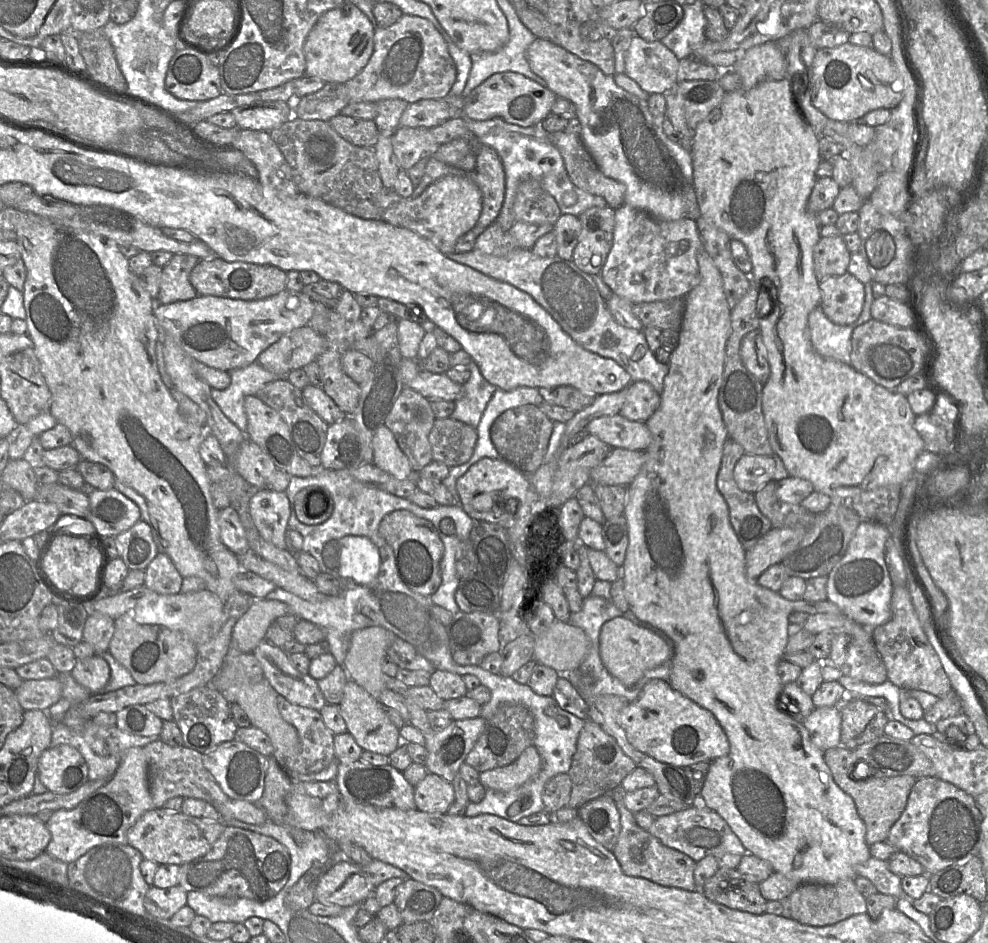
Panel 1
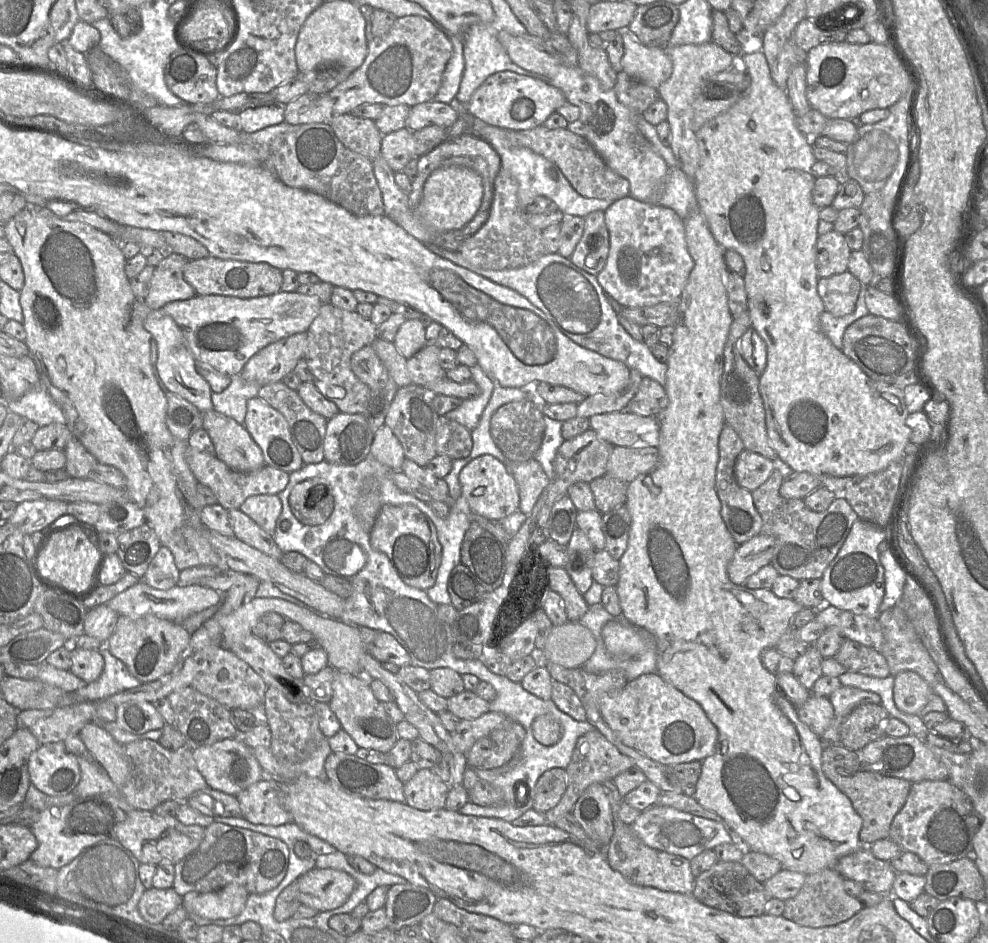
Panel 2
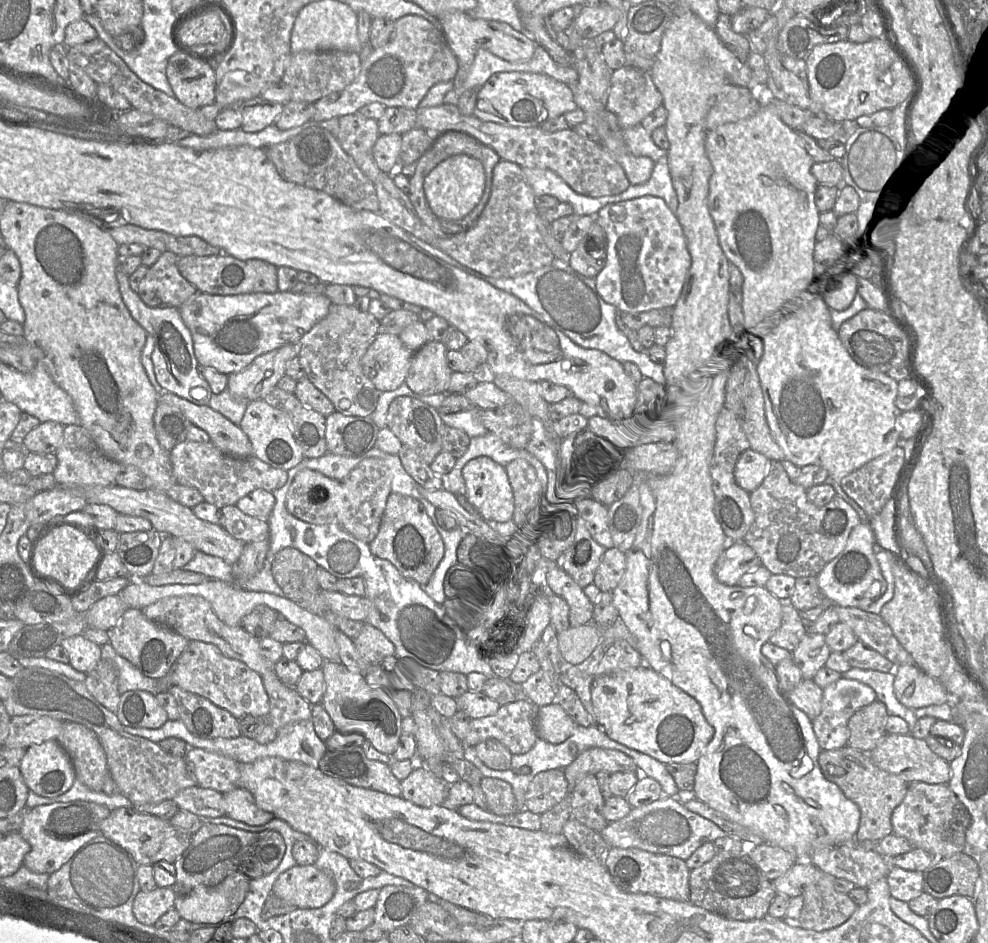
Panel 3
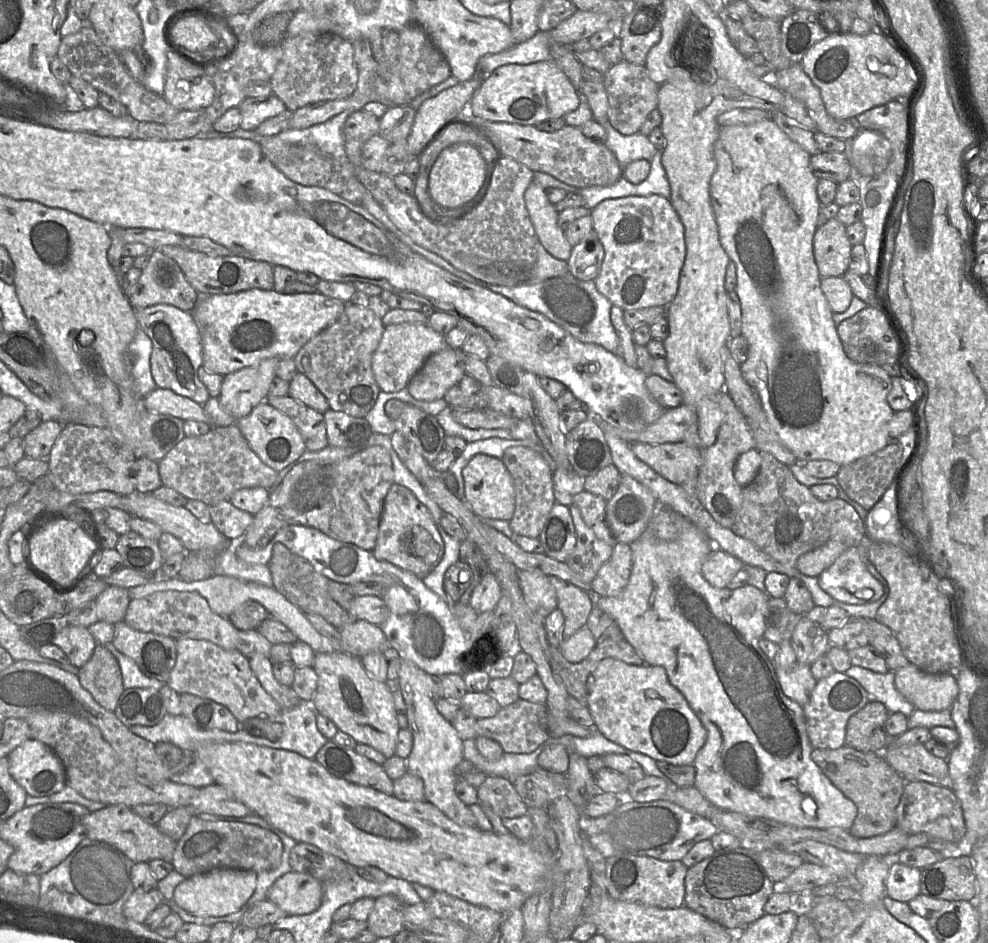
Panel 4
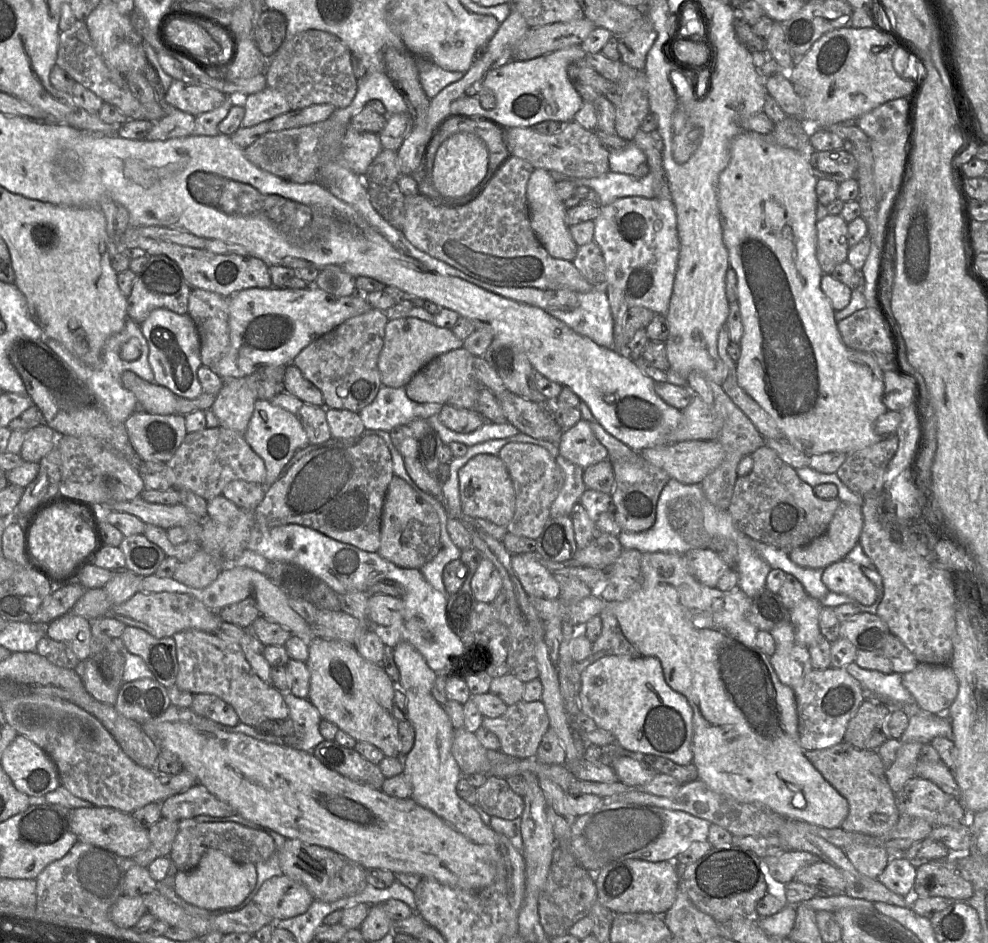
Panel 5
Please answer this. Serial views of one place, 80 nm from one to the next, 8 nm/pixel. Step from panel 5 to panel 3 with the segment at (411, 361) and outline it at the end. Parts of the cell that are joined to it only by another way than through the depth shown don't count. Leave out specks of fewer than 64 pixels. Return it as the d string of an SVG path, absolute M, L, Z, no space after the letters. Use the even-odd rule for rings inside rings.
M379 333L362 357L361 365L377 390L392 391L405 382L414 353L404 346L398 335Z

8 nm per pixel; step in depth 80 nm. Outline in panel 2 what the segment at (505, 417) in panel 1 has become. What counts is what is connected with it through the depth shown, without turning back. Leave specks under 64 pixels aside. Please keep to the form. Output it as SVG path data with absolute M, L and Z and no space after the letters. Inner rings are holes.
M535 396L500 406L492 415L490 433L503 455L510 462L525 462L534 458L545 431L542 402Z

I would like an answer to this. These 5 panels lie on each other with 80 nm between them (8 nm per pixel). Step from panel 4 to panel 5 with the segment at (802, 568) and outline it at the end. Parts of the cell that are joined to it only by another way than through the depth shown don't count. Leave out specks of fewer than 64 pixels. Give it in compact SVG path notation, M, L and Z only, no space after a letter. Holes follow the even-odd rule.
M841 502L827 531L808 545L792 550L788 556L798 566L825 569L846 557L859 542L862 527L861 506Z

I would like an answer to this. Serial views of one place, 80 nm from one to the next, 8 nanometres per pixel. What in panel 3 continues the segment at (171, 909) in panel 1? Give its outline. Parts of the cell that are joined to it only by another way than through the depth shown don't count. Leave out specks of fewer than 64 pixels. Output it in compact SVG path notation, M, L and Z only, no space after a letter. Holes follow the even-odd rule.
M156 886L150 891L140 890L133 903L133 913L141 923L154 925L163 914L175 906L177 895L175 886Z

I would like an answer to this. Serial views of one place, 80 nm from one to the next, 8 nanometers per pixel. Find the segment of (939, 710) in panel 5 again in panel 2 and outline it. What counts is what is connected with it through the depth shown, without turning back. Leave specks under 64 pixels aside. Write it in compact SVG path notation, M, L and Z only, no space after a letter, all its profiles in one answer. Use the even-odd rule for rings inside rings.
M902 671L894 676L894 702L904 713L918 714L932 693L930 685L913 671Z

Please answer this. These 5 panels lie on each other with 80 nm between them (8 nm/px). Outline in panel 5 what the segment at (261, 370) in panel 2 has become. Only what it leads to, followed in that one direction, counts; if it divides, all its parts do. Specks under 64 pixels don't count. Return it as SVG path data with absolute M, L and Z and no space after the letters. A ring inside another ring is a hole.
M260 372L225 379L210 410L219 420L220 426L244 434L251 419L255 402L258 400Z

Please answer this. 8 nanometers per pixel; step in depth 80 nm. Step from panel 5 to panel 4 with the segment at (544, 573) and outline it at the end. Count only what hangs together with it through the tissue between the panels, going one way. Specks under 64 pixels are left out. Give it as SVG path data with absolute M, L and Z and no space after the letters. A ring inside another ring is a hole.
M537 569L518 570L519 583L527 605L546 618L558 608L557 596L548 576Z

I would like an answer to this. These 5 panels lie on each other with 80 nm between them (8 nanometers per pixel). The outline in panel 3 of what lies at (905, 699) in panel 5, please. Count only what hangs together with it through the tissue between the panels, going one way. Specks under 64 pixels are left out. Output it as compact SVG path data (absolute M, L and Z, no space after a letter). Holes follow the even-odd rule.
M851 668L842 674L843 678L858 680L859 682L871 687L877 700L884 703L890 715L902 717L909 725L910 732L918 722L915 715L916 709L904 706L898 701L894 693L894 672L880 672L875 670L864 670Z

